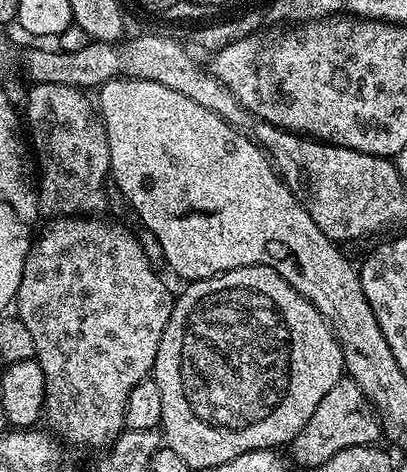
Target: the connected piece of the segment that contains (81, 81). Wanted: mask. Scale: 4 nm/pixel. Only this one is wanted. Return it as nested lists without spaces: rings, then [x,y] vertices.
[[[140,34],[129,42],[124,41],[89,41],[88,46],[82,47],[81,50],[24,50],[20,54],[20,66],[24,69],[25,76],[29,78],[29,83],[32,84],[41,82],[99,88],[111,78],[142,78],[158,84],[166,84],[166,88],[174,88],[174,92],[182,92],[182,96],[190,96],[194,104],[202,104],[202,108],[214,112],[234,129],[247,132],[265,154],[270,152],[270,146],[274,144],[270,136],[275,125],[257,120],[238,102],[230,88],[215,78],[207,65],[199,66],[188,55],[189,47],[184,42],[185,47],[164,34]]]

